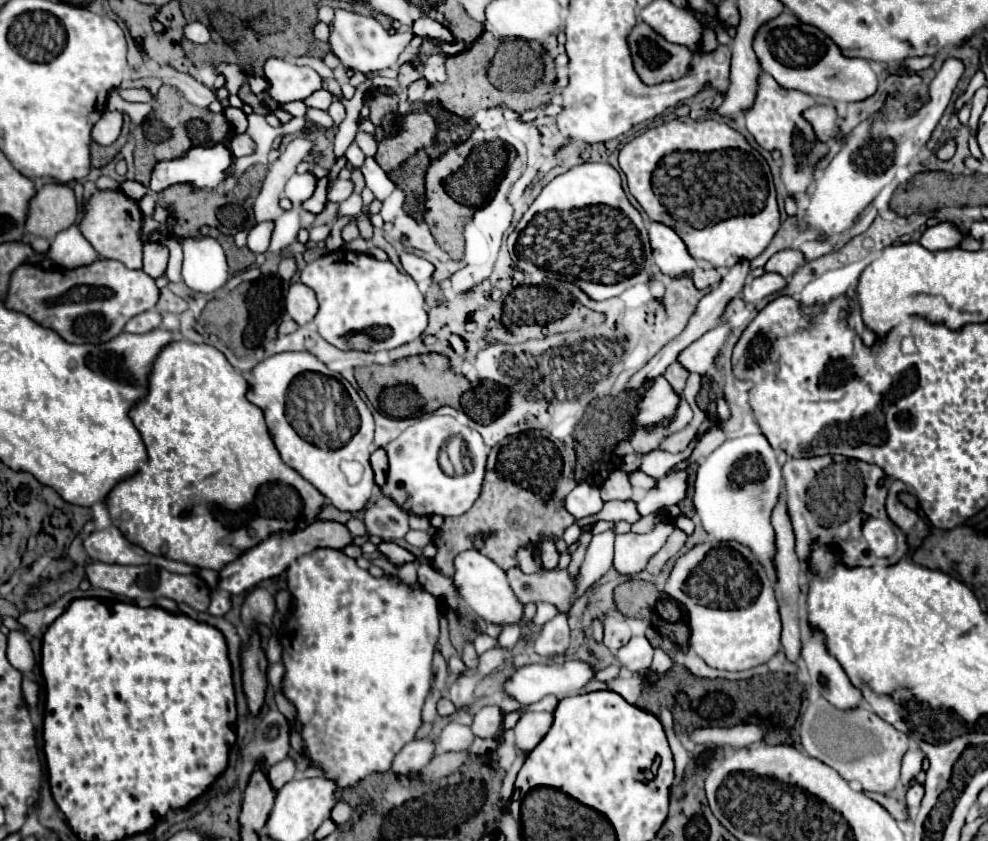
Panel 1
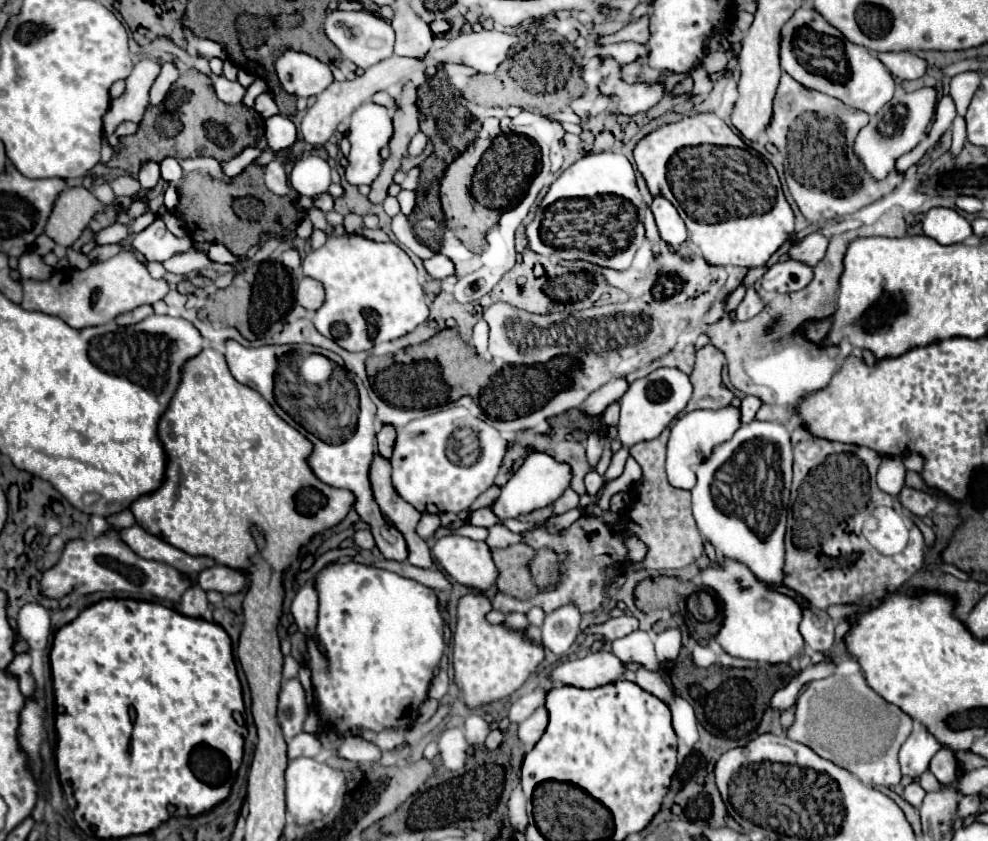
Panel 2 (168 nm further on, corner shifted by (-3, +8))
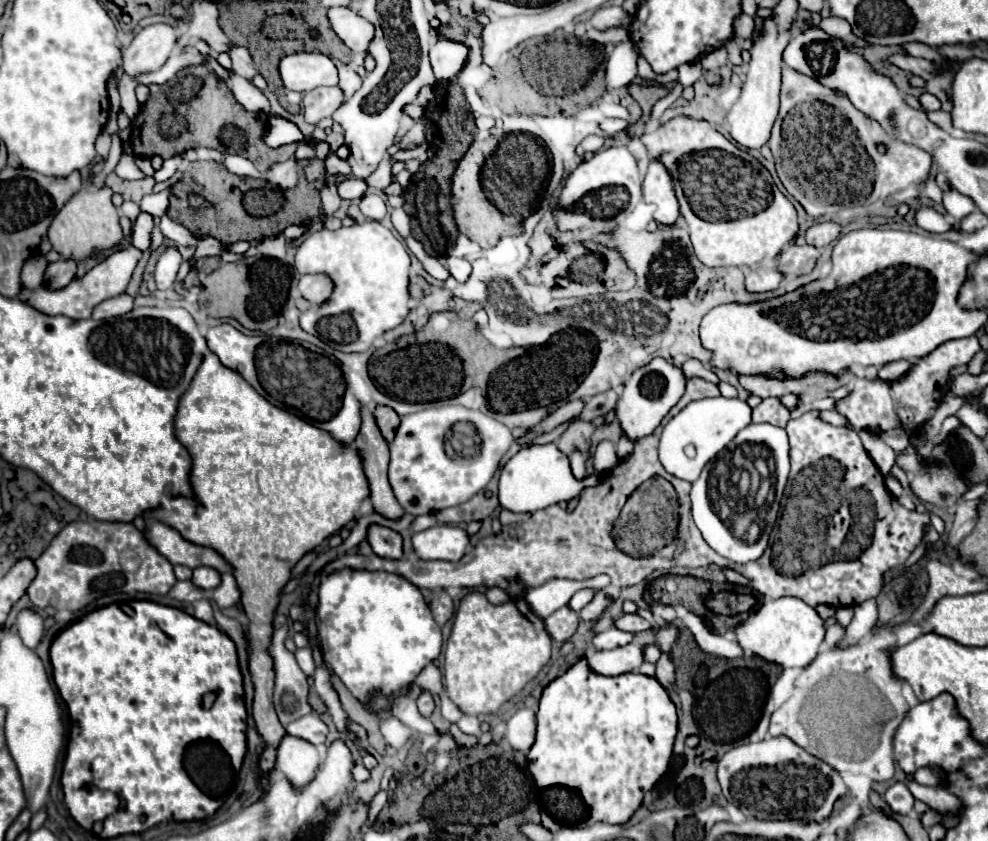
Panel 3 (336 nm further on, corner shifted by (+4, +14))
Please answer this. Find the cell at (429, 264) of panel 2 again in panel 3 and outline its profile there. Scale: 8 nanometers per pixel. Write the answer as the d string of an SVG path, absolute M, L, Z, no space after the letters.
M450 257L448 263L450 263L450 275L452 275L458 283L462 283L462 281L466 281L466 279L470 277L472 265L470 265L468 261L464 261L464 259L456 259L456 257Z

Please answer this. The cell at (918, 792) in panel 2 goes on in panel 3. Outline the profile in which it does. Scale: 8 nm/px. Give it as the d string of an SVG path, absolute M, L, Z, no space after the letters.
M894 783L884 793L884 801L890 805L890 809L894 813L900 813L900 815L908 815L912 811L912 805L914 805L914 797L904 783Z

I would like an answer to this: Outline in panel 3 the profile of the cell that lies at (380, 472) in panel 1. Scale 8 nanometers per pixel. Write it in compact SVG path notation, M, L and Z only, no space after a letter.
M378 405L376 411L374 411L374 417L376 417L376 423L384 435L386 441L392 441L394 439L394 433L400 425L400 419L398 419L398 413L392 409L392 407L386 407L386 405Z

